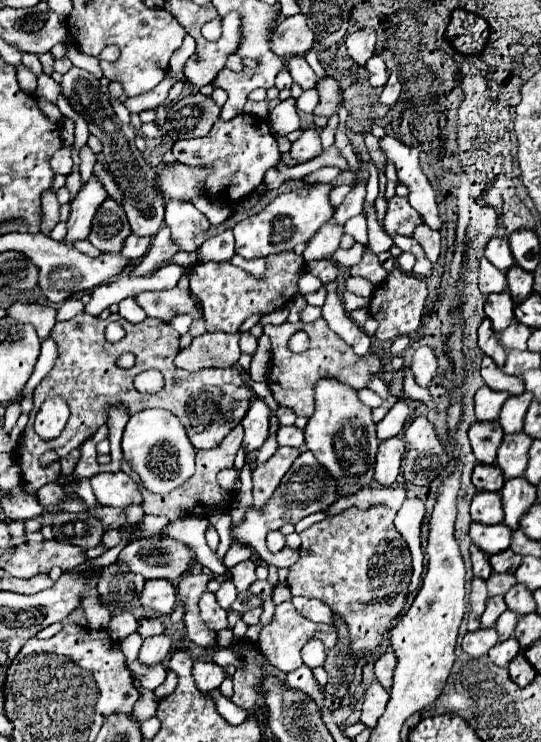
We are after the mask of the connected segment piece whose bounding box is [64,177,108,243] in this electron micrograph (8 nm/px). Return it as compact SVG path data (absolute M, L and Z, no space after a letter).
M90 177L88 183L82 185L78 197L70 203L72 211L68 217L68 231L66 231L66 243L76 243L82 239L88 239L92 217L98 209L98 205L108 197L104 187L98 183L96 177Z

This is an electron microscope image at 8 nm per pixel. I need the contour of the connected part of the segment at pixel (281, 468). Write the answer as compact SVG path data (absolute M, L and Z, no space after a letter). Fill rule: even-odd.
M278 447L278 453L272 455L264 465L256 467L252 473L254 481L254 509L262 509L264 503L270 499L272 491L276 491L280 479L290 469L294 459L300 455L300 449L292 447Z

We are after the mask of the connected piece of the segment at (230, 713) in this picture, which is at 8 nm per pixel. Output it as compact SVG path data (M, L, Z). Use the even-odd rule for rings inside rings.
M218 689L218 691L208 691L208 693L204 693L204 695L206 695L206 697L210 697L210 699L214 699L218 713L220 713L228 723L238 725L238 723L242 723L242 721L246 719L246 715L248 715L248 713L246 713L244 709L236 707L228 697L224 697L220 689Z

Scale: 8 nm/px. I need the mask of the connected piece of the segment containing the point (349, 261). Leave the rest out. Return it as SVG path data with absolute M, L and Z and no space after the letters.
M356 243L352 249L344 250L337 249L332 255L333 261L336 261L338 265L344 265L344 267L354 267L364 255L364 245L362 243Z

